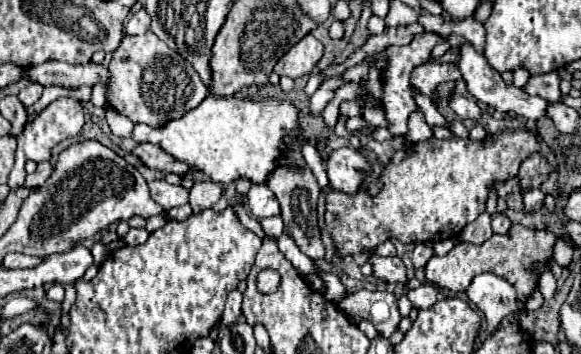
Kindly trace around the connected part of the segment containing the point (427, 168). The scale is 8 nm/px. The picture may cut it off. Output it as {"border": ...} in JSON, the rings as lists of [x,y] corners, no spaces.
{"border":[[[500,132],[494,138],[486,138],[482,142],[470,142],[468,138],[452,138],[452,140],[426,140],[414,144],[414,152],[396,150],[392,162],[384,168],[380,182],[382,190],[376,196],[370,196],[368,190],[358,190],[354,194],[328,190],[326,192],[326,228],[332,236],[336,254],[340,258],[348,254],[360,252],[374,252],[374,248],[386,238],[396,238],[406,244],[420,244],[420,242],[438,242],[446,238],[458,238],[462,228],[468,222],[474,222],[478,214],[486,210],[488,186],[496,180],[504,182],[518,174],[520,164],[538,152],[536,134],[532,132]]]}

